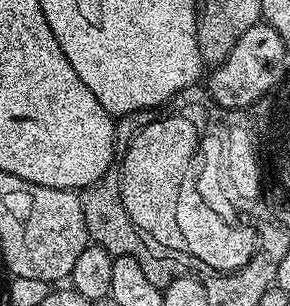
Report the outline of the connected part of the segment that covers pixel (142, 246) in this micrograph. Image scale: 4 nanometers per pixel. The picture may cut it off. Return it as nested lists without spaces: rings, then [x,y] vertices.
[[[118,171],[106,172],[100,180],[93,182],[88,188],[82,189],[79,197],[81,198],[81,210],[85,213],[85,226],[90,243],[100,244],[111,256],[134,258],[141,265],[145,278],[149,278],[149,282],[153,282],[153,286],[161,289],[167,288],[169,282],[188,275],[192,271],[191,256],[161,246],[161,242],[157,242],[157,238],[145,234],[145,230],[141,230],[131,221],[125,210],[125,202],[121,198]]]

